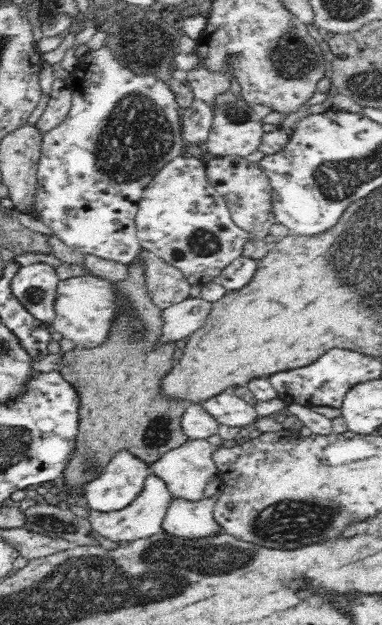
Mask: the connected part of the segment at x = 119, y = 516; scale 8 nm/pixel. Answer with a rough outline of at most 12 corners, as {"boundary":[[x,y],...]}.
{"boundary":[[149,473],[138,497],[111,512],[90,509],[93,531],[116,543],[163,529],[173,497]]}

